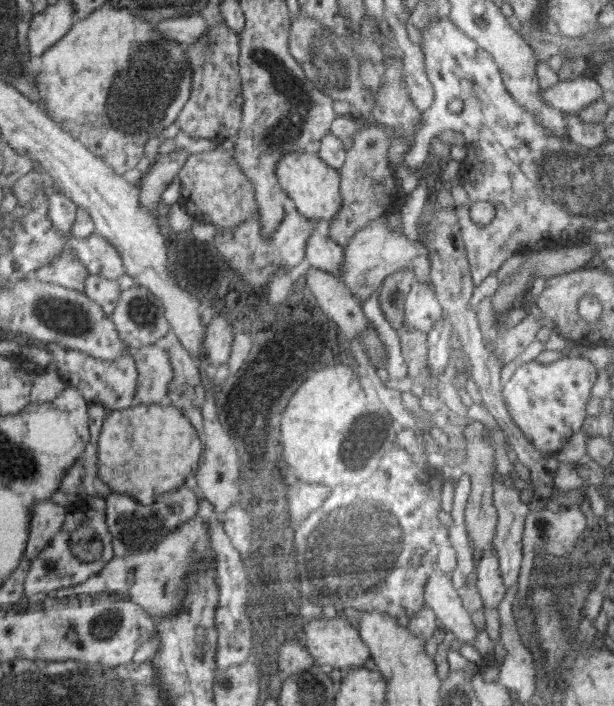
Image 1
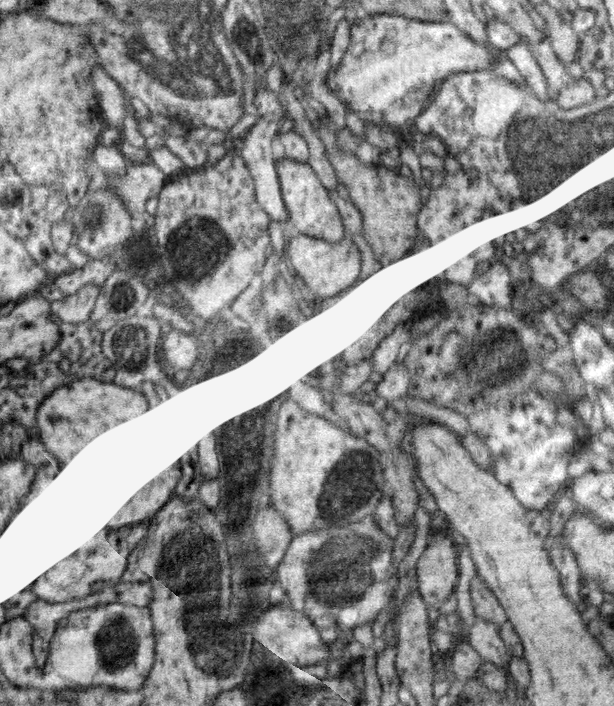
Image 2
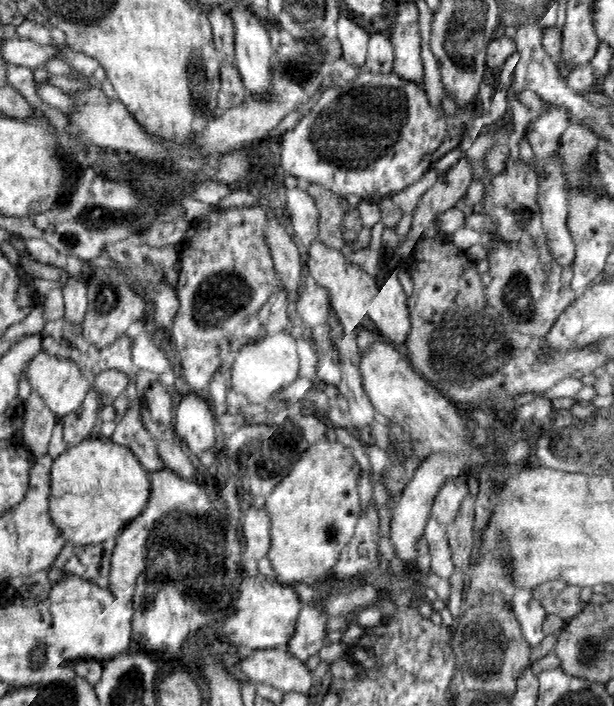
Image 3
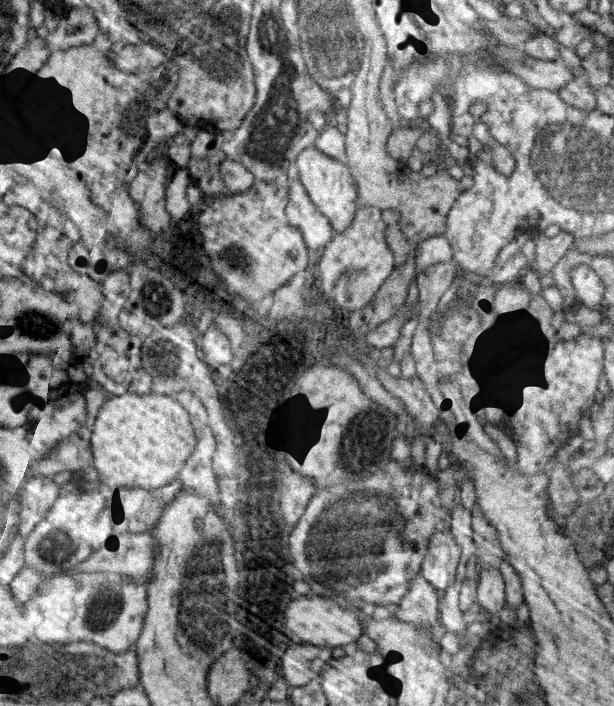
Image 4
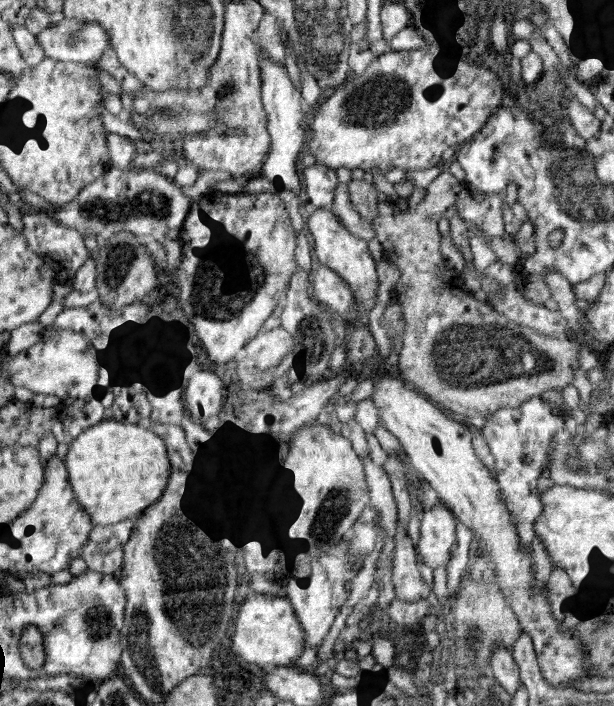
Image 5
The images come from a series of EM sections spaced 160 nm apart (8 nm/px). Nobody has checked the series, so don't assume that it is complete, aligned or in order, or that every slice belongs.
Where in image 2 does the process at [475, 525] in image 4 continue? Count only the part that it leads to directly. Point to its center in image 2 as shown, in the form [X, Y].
[487, 606]

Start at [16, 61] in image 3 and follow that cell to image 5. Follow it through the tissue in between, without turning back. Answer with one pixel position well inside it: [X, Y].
[81, 41]

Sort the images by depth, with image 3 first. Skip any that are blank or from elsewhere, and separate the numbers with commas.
3, 5, 2, 4, 1

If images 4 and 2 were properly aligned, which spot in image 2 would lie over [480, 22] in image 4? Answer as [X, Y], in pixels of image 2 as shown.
[444, 6]

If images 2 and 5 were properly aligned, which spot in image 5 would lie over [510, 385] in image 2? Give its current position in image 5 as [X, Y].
[512, 377]

